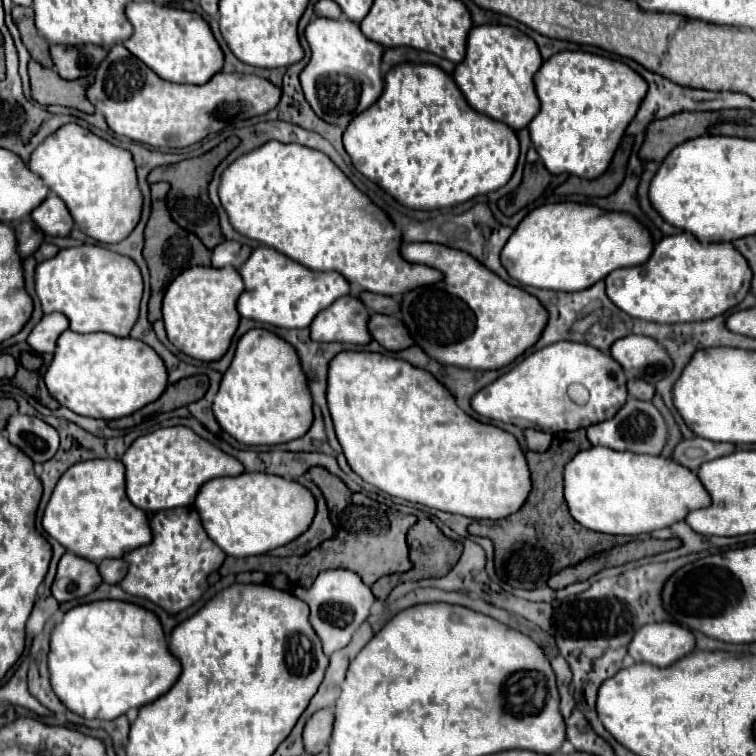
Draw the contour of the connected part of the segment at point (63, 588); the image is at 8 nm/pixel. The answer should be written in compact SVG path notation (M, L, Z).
M65 553L59 561L51 591L53 597L63 603L89 595L101 585L101 581L103 579L93 561L87 561L75 553Z

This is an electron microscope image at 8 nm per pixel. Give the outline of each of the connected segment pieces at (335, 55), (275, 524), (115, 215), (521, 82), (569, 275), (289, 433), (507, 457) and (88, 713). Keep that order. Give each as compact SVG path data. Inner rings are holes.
M315 17L305 29L305 37L311 45L311 61L301 71L305 99L321 119L345 129L351 119L371 107L383 91L383 47L367 39L359 25L349 19Z
M245 471L237 477L215 477L215 479L207 481L197 495L195 507L201 515L207 535L231 557L263 555L265 551L287 545L293 539L297 539L299 535L303 535L315 517L315 497L307 487L303 487L301 483L297 483L293 479L285 479L279 475L249 473L249 471Z
M67 123L49 135L33 151L29 169L67 203L77 227L99 243L123 241L141 219L143 195L137 185L133 155L77 123Z
M479 25L471 29L467 55L455 67L453 77L473 109L519 131L529 125L541 109L533 85L533 75L541 63L543 59L539 55L537 43L529 35L507 25Z
M563 201L535 207L509 237L501 251L501 261L511 277L523 285L553 291L583 291L619 267L645 263L651 251L651 233L633 215Z
M247 331L237 343L233 363L223 373L219 393L215 395L215 417L229 435L245 445L279 445L303 437L313 423L313 399L295 347L277 337L273 331Z
M341 351L329 365L327 405L351 469L393 497L471 519L497 521L519 511L531 491L527 459L517 439L495 425L469 417L445 385L403 359L371 351Z
M103 599L73 607L65 613L63 621L55 625L51 633L49 671L53 691L73 713L87 719L115 719L131 707L143 707L167 693L181 673L181 663L171 655L163 625L153 611L125 601Z

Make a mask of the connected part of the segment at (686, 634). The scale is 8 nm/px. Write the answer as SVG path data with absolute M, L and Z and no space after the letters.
M649 623L643 625L629 647L635 661L645 661L657 667L669 667L683 655L695 649L695 637L689 629L677 623Z

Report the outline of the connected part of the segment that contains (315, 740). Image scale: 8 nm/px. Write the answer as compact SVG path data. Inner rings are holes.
M319 709L311 715L311 719L305 723L305 731L303 731L303 743L309 755L321 753L329 739L331 739L331 731L333 731L333 711L331 709Z

